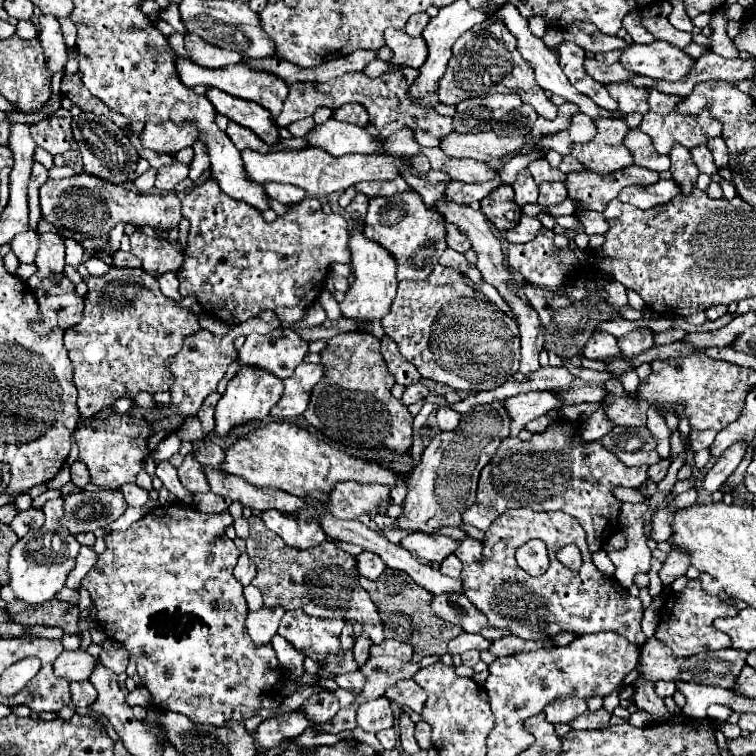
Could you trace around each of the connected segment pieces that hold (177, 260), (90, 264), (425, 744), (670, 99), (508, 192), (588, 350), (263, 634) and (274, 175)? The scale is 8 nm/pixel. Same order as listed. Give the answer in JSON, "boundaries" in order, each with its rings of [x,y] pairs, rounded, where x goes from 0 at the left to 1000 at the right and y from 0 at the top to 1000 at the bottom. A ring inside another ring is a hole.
{"boundaries":[[[[180,304],[175,312],[175,333],[188,344],[190,357],[201,365],[212,365],[222,357],[235,357],[243,347],[238,323],[225,323],[217,315],[198,315],[185,304]]],[[[122,339],[122,341],[116,341],[114,347],[111,347],[111,352],[114,352],[114,357],[119,360],[119,362],[124,362],[124,365],[135,365],[135,362],[140,362],[143,357],[146,357],[146,352],[135,344],[135,341],[127,341],[127,339]]],[[[558,952],[550,958],[550,979],[553,979],[556,989],[561,989],[561,992],[566,992],[571,987],[571,981],[569,981],[569,960],[563,955],[558,955]]],[[[860,119],[860,127],[857,127],[860,146],[849,153],[847,172],[862,183],[862,190],[865,190],[868,201],[873,201],[873,204],[886,204],[892,190],[902,190],[905,196],[915,198],[921,193],[937,190],[939,183],[947,183],[955,177],[955,164],[950,164],[950,159],[934,153],[934,148],[929,148],[929,153],[921,153],[921,156],[892,148],[892,138],[897,138],[897,132],[902,132],[902,127],[886,127],[886,124],[870,122],[870,119]]],[[[672,243],[653,249],[648,259],[643,259],[643,265],[638,265],[635,270],[638,270],[638,280],[643,283],[643,288],[659,304],[680,302],[680,296],[690,286],[688,272],[680,267],[680,249]]],[[[786,442],[786,447],[775,452],[770,463],[770,471],[780,476],[807,476],[807,474],[815,474],[817,468],[820,468],[817,447],[810,442]]],[[[347,804],[341,810],[328,810],[325,833],[328,833],[333,849],[341,854],[357,852],[368,836],[368,828],[370,828],[376,810],[378,810],[376,804],[362,804],[362,807]]],[[[402,196],[402,198],[368,198],[344,204],[336,198],[320,198],[320,214],[323,225],[331,241],[341,246],[352,246],[354,241],[370,241],[370,243],[389,243],[402,249],[410,259],[434,259],[447,251],[458,251],[460,246],[468,246],[479,238],[519,238],[521,233],[529,233],[529,217],[532,212],[508,206],[508,204],[460,204],[452,209],[442,209],[434,201],[426,201],[423,196]]]]}

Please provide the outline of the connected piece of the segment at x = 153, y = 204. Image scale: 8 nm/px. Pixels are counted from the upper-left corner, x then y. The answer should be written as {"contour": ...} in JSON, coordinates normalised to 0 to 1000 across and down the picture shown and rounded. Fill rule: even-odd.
{"contour":[[[103,230],[82,238],[61,238],[53,249],[56,288],[77,302],[77,307],[101,320],[140,312],[153,296],[172,294],[177,299],[198,299],[214,310],[235,302],[241,294],[239,265],[230,257],[188,257],[175,249],[161,249],[119,230]]]}

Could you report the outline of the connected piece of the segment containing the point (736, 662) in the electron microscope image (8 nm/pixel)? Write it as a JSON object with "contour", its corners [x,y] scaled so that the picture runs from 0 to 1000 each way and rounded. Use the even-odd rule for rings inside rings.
{"contour":[[[868,841],[857,844],[857,849],[847,857],[847,878],[844,886],[852,897],[870,902],[870,899],[905,899],[905,902],[921,902],[921,905],[937,905],[937,907],[955,907],[955,910],[971,910],[976,892],[987,881],[987,862],[974,857],[958,857],[958,860],[934,860],[921,868],[910,870],[894,870],[889,868],[886,857],[876,849],[870,849]]]}

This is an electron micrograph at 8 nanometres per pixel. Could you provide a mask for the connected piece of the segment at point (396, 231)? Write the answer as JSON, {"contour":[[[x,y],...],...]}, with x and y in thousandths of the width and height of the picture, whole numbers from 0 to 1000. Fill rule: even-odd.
{"contour":[[[548,251],[529,254],[516,262],[492,262],[481,294],[484,312],[511,325],[511,331],[526,344],[526,370],[561,370],[593,328],[587,283],[566,275],[558,267],[558,259]]]}

